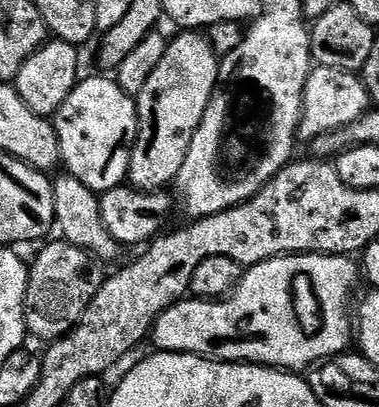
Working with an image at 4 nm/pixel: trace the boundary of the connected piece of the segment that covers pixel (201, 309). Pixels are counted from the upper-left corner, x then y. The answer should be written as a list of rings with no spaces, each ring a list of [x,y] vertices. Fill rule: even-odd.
[[[285,254],[281,258],[270,258],[267,262],[258,262],[244,273],[239,285],[222,300],[204,300],[194,296],[171,306],[155,322],[153,339],[160,351],[176,354],[197,354],[205,358],[213,358],[221,362],[246,362],[286,370],[288,372],[303,372],[320,362],[326,362],[337,354],[344,353],[347,346],[353,342],[353,310],[351,297],[355,294],[355,285],[361,282],[361,266],[354,257],[342,254]]]

